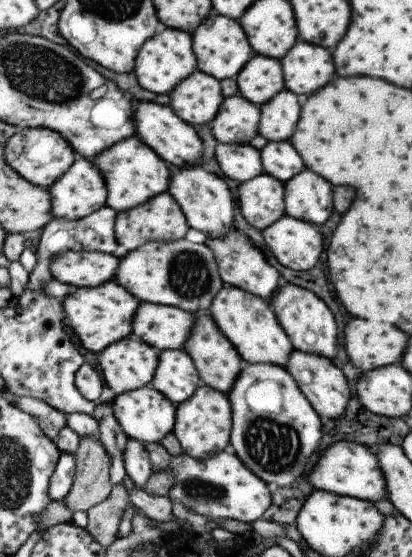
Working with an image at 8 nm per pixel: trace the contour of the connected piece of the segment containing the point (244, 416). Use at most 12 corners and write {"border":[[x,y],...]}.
{"border":[[244,364],[230,448],[291,485],[320,418],[290,373]]}

